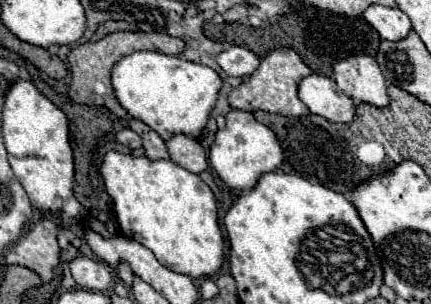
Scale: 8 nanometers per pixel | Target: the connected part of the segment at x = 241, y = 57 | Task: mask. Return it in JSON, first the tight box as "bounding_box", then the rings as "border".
{"bounding_box":[216,46,260,76],"border":[[[232,46],[220,52],[216,62],[228,76],[250,76],[260,64],[260,60],[248,48],[242,46]]]}

